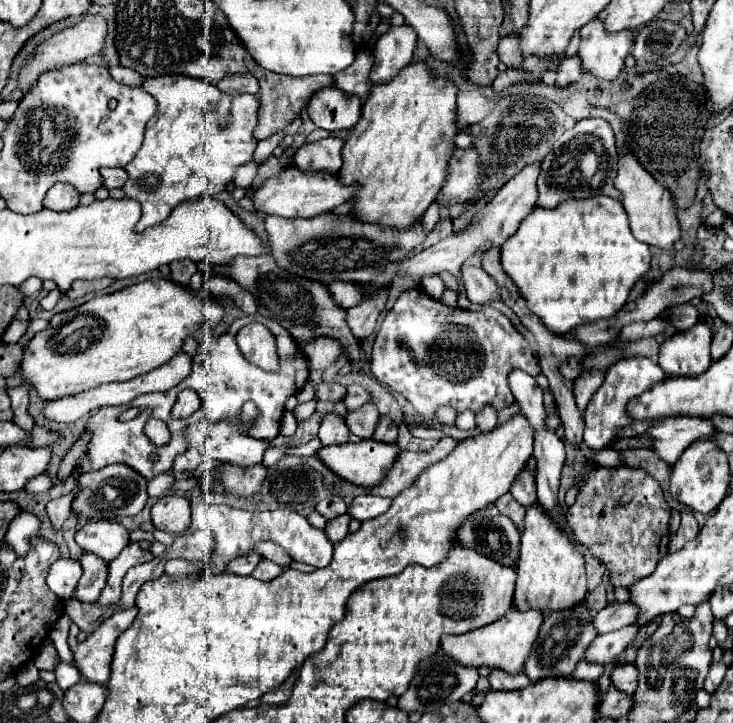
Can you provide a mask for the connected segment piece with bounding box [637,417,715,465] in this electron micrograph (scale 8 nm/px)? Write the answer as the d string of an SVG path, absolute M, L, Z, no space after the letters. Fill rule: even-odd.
M671 417L671 419L663 419L659 423L655 423L653 427L649 427L643 435L637 437L649 437L651 439L651 451L657 459L673 465L679 455L683 453L685 447L689 447L693 441L701 439L701 437L711 437L715 431L711 419L691 419L691 417Z

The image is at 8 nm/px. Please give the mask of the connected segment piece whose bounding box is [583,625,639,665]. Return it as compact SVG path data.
M631 625L631 627L623 627L619 631L611 631L607 635L597 635L595 641L591 641L591 647L587 647L583 659L587 663L599 663L599 665L607 665L607 663L615 661L615 657L621 651L625 651L625 647L633 641L637 631L639 631L639 627Z

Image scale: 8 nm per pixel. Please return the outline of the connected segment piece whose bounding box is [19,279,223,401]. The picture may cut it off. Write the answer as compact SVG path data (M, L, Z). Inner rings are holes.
M149 279L135 285L129 285L115 293L105 293L93 297L91 301L63 311L51 317L49 325L39 331L23 351L19 361L23 381L31 383L37 395L45 401L61 399L67 395L75 395L103 383L111 381L129 381L147 371L153 371L167 363L181 351L183 341L203 325L203 321L219 323L223 319L223 307L217 303L207 303L201 297L193 297L183 287L167 279Z

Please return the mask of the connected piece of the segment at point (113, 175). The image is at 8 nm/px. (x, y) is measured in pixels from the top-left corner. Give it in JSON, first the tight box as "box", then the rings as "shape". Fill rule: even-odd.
{"box":[101,167,127,189],"shape":[[[105,167],[105,169],[101,169],[101,179],[103,179],[103,187],[115,189],[115,187],[123,187],[125,185],[127,173],[125,173],[125,169]]]}

